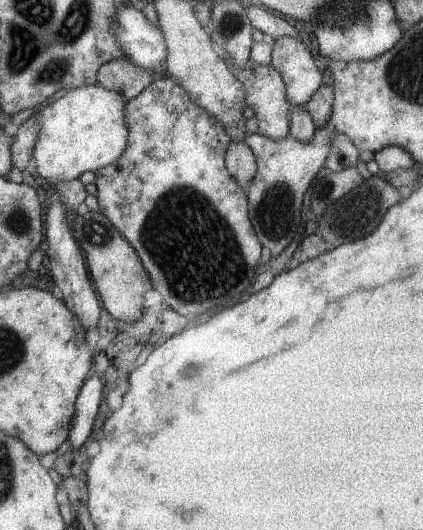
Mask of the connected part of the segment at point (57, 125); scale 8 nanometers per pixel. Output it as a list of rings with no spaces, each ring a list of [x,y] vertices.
[[[85,85],[67,91],[62,97],[56,96],[43,104],[34,114],[36,122],[40,122],[40,134],[32,152],[32,159],[36,162],[39,176],[49,180],[52,186],[56,182],[69,182],[77,179],[81,172],[95,171],[111,164],[120,157],[121,152],[128,146],[128,126],[125,118],[125,104],[121,101],[121,94],[107,90],[101,85]]]

